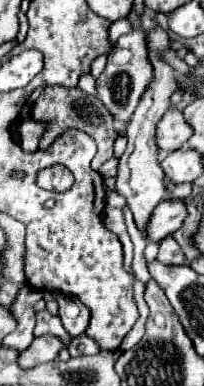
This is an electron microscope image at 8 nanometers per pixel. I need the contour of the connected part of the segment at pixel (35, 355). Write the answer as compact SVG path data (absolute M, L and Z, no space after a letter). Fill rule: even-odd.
M42 335L42 337L34 339L34 343L28 347L28 351L20 351L18 363L24 369L30 369L40 363L54 361L58 357L60 349L62 349L62 343L54 335Z

